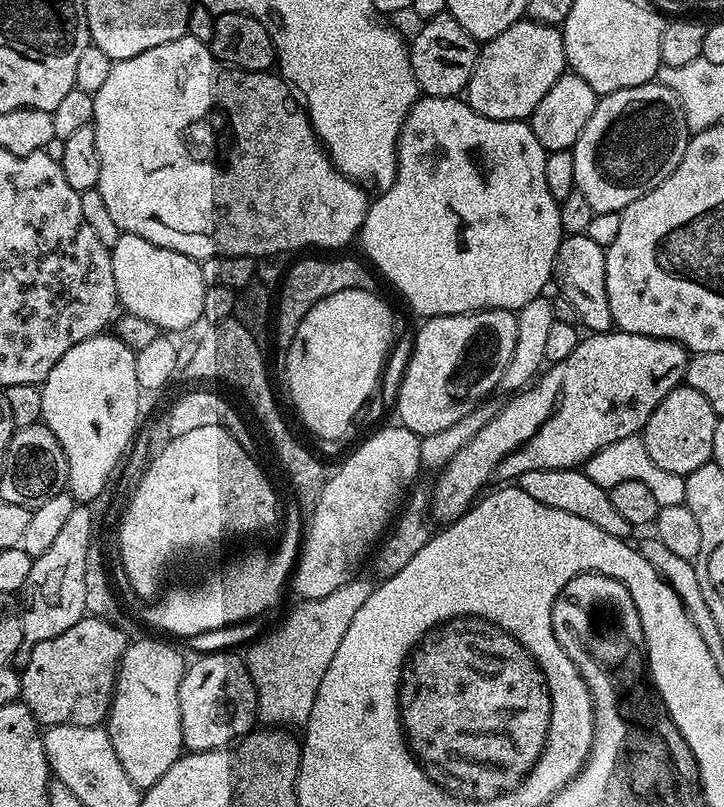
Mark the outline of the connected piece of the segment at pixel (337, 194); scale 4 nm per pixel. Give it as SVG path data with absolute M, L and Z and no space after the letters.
M187 34L174 42L162 42L162 46L142 50L142 54L134 58L115 61L106 82L92 97L94 114L91 122L100 163L95 188L102 194L110 218L114 218L121 232L138 234L138 238L146 238L146 242L154 242L154 246L178 250L178 254L186 254L198 261L215 256L276 256L287 248L304 248L307 244L316 248L340 248L351 240L353 243L359 237L368 213L370 196L364 193L367 191L361 185L349 176L343 176L333 166L323 144L316 138L307 111L295 99L292 101L288 92L289 85L279 75L271 71L243 72L241 68L225 66L214 58L209 45Z

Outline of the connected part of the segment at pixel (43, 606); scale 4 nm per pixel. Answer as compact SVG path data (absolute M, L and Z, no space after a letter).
M76 504L50 548L33 559L18 598L20 625L26 644L34 645L57 637L86 614L86 554L92 550L92 512L89 508L86 504Z

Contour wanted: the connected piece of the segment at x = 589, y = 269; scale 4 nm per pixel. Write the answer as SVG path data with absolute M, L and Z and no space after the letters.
M568 234L560 241L560 248L556 251L556 266L554 269L555 283L560 283L559 291L574 305L576 320L589 333L613 331L610 302L604 285L606 262L605 249L598 246L586 234Z

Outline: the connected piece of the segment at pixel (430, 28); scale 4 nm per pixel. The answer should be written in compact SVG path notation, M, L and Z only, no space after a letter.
M442 15L433 20L425 20L419 25L420 33L410 40L408 57L414 70L414 78L425 96L459 97L467 89L474 74L478 55L477 41L472 39L462 26L450 15Z

